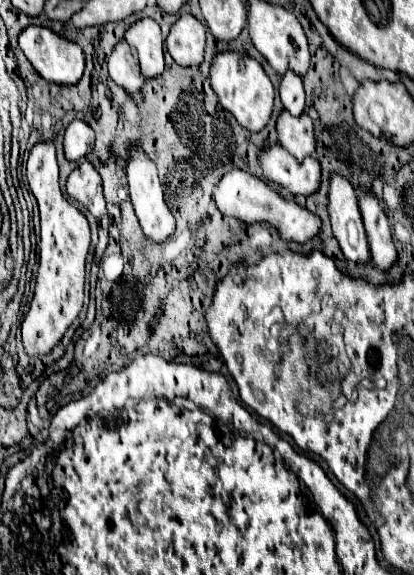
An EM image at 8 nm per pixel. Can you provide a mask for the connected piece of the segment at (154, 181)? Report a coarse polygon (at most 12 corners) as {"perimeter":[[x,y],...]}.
{"perimeter":[[131,147],[129,197],[147,239],[175,231],[155,163]]}

